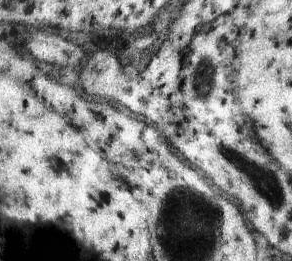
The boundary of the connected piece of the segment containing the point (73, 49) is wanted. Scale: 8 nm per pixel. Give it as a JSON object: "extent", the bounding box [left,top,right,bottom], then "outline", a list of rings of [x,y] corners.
{"extent":[29,32,87,66],"outline":[[[33,32],[29,34],[29,52],[45,62],[57,66],[83,66],[87,62],[87,54],[79,50],[79,46],[67,38],[49,34],[49,32]]]}

